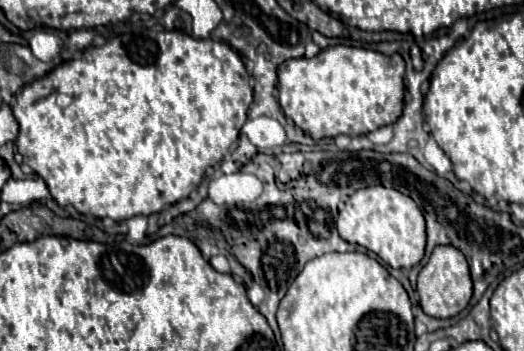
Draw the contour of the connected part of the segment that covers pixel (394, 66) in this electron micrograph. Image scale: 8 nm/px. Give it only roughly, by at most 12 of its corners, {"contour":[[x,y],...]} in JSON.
{"contour":[[334,45],[278,67],[314,139],[366,135],[404,107],[404,59]]}

